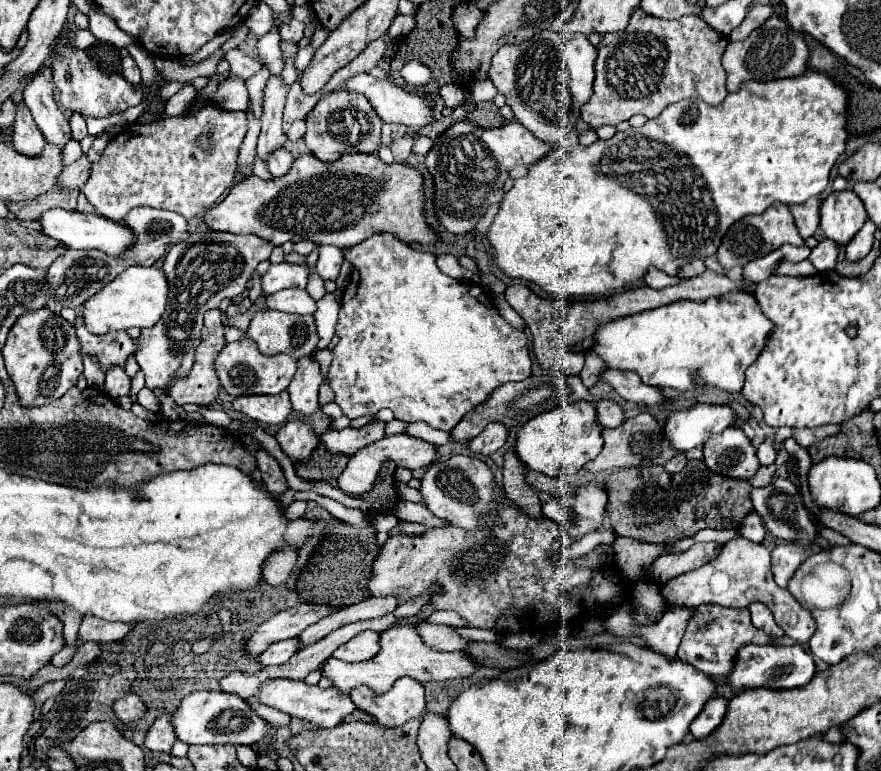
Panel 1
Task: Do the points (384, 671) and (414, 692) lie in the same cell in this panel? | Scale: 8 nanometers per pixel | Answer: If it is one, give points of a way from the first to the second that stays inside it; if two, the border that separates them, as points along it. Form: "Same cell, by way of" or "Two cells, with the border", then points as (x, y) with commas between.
Two cells, with the border (350, 695), (352, 689), (359, 688), (362, 685), (365, 685), (365, 688), (373, 689), (373, 692), (385, 693), (402, 677), (411, 677), (422, 684)

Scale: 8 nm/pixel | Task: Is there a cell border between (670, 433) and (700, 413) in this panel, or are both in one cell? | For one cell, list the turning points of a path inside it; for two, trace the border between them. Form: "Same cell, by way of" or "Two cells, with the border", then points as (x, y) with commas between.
Same cell, by way of (674, 433)

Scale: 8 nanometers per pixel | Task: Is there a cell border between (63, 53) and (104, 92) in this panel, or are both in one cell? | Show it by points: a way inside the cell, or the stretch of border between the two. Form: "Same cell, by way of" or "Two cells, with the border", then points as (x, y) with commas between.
Same cell, by way of (73, 63), (84, 83)

